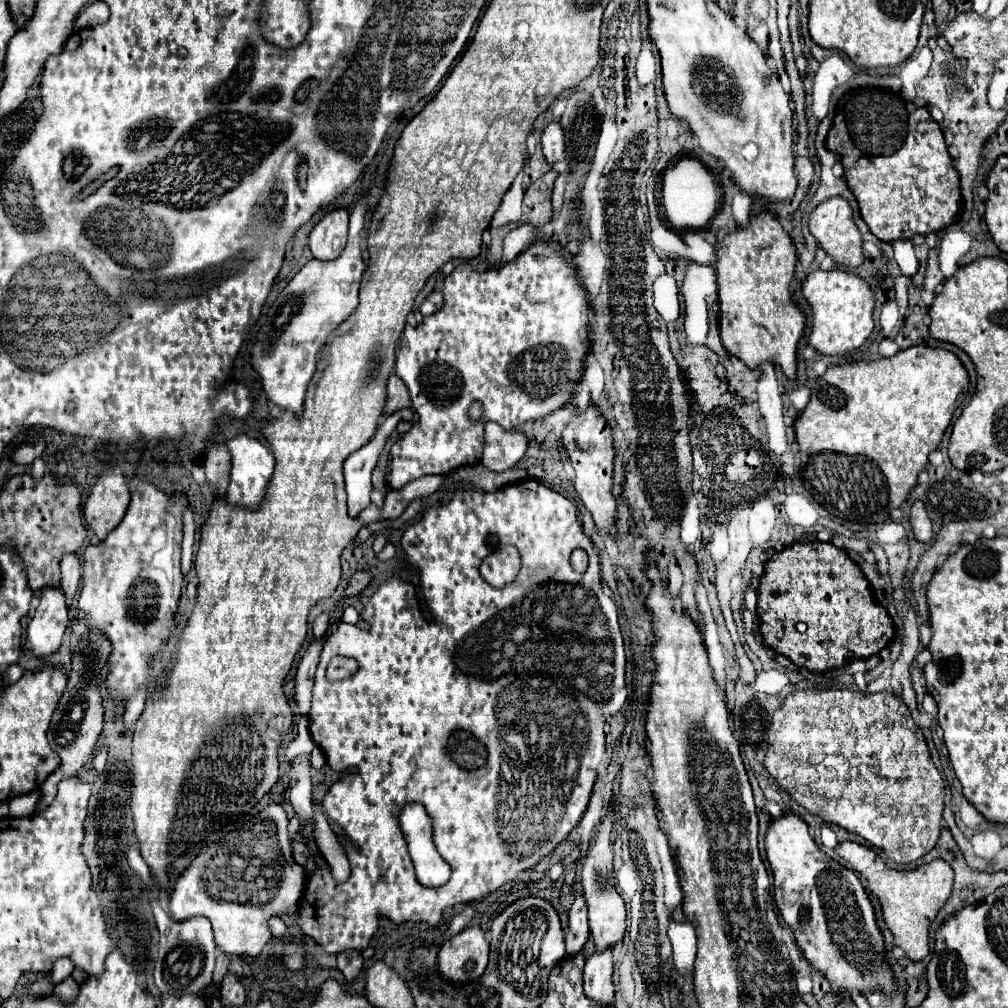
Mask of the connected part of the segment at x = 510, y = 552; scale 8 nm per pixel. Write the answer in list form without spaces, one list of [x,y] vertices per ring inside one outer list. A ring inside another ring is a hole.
[[[506,546],[490,554],[480,566],[480,574],[494,588],[502,588],[504,584],[510,584],[516,578],[518,570],[520,570],[520,554],[514,546]]]

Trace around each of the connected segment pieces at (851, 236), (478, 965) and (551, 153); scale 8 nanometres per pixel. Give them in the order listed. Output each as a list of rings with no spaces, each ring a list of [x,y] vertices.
[[[834,196],[816,206],[810,214],[810,232],[818,244],[830,254],[838,264],[856,268],[864,262],[862,236],[854,224],[852,208],[848,200]]]
[[[468,926],[438,952],[438,970],[452,982],[480,978],[488,964],[488,940],[480,926]]]
[[[550,122],[542,134],[542,152],[548,164],[556,164],[566,158],[566,140],[562,126],[558,122]]]

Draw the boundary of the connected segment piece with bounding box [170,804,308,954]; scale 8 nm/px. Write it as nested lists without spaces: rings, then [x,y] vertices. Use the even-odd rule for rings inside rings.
[[[272,804],[260,810],[244,826],[200,850],[196,860],[182,872],[170,894],[170,912],[174,920],[206,916],[212,922],[214,940],[218,948],[226,954],[260,954],[264,944],[272,940],[268,920],[274,916],[294,916],[306,890],[306,882],[306,870],[294,862],[292,838],[288,834],[288,816],[282,806]]]

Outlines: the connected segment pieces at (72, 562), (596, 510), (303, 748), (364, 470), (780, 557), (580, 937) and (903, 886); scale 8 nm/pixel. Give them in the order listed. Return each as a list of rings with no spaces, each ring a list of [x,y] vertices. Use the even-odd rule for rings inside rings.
[[[68,554],[62,558],[60,562],[60,570],[62,570],[62,578],[60,578],[60,590],[64,592],[66,598],[72,598],[80,586],[80,560],[76,554]]]
[[[596,410],[582,412],[572,424],[568,424],[562,432],[562,444],[570,452],[570,460],[576,472],[576,492],[580,494],[580,500],[590,510],[594,524],[600,532],[612,534],[612,528],[616,528],[616,498],[612,494],[612,476],[614,476],[614,446],[612,446],[612,432],[606,426],[606,420]]]
[[[301,717],[297,724],[298,736],[288,744],[286,748],[286,760],[296,758],[298,754],[308,754],[312,752],[312,748],[316,746],[310,738],[309,722],[304,717]]]
[[[386,416],[384,422],[376,428],[374,438],[366,442],[360,450],[350,454],[344,460],[344,480],[346,480],[346,494],[348,494],[348,514],[352,518],[358,516],[370,504],[370,476],[376,468],[382,450],[386,448],[388,440],[396,432],[400,416]]]
[[[798,542],[774,554],[762,574],[756,612],[766,646],[814,672],[880,654],[896,636],[888,610],[870,596],[868,580],[858,564],[830,542]],[[798,622],[808,622],[804,634],[796,630]]]
[[[582,892],[576,894],[576,900],[570,908],[570,924],[568,924],[568,930],[566,932],[566,954],[568,956],[574,956],[578,954],[588,936],[590,936],[590,930],[588,930],[588,920],[586,920],[586,900],[582,898]]]
[[[852,840],[838,844],[836,854],[848,860],[854,866],[854,870],[868,880],[868,890],[880,898],[884,920],[888,928],[894,932],[896,944],[902,950],[906,950],[906,956],[910,960],[924,960],[930,954],[930,924],[938,916],[942,906],[948,902],[954,884],[954,872],[950,864],[938,858],[914,870],[894,870],[878,856],[876,850]]]

